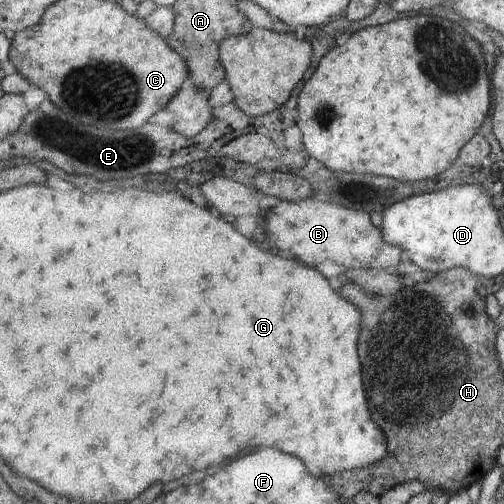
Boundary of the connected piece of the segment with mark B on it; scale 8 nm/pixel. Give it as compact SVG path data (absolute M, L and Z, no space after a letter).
M311 197L300 201L273 200L263 216L267 216L267 234L273 238L275 248L289 252L301 262L330 260L348 270L392 270L397 267L401 258L401 248L389 246L381 240L379 229L373 227L367 213L344 208L333 201L321 201Z

